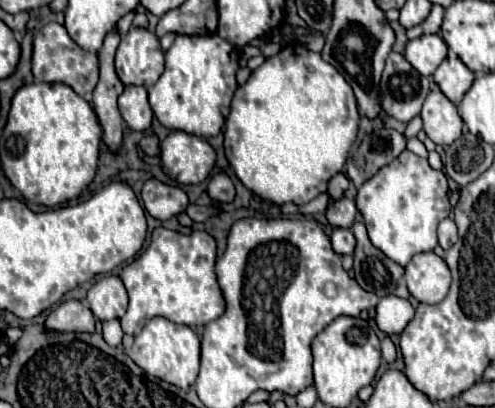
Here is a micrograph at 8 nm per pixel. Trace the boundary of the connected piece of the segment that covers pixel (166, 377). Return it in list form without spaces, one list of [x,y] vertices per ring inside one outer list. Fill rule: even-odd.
[[[153,317],[147,321],[143,331],[135,337],[135,343],[131,347],[129,357],[149,375],[159,377],[171,385],[177,385],[181,389],[187,389],[195,385],[197,373],[199,373],[199,351],[201,343],[197,333],[187,325],[177,325],[167,321],[165,317]]]

